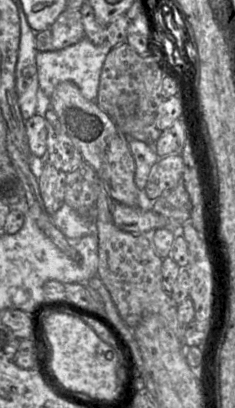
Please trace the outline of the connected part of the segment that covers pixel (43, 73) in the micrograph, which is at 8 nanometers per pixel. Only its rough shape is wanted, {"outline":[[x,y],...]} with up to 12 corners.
{"outline":[[87,37],[63,49],[38,51],[39,89],[49,98],[72,81],[96,101],[111,48]]}

